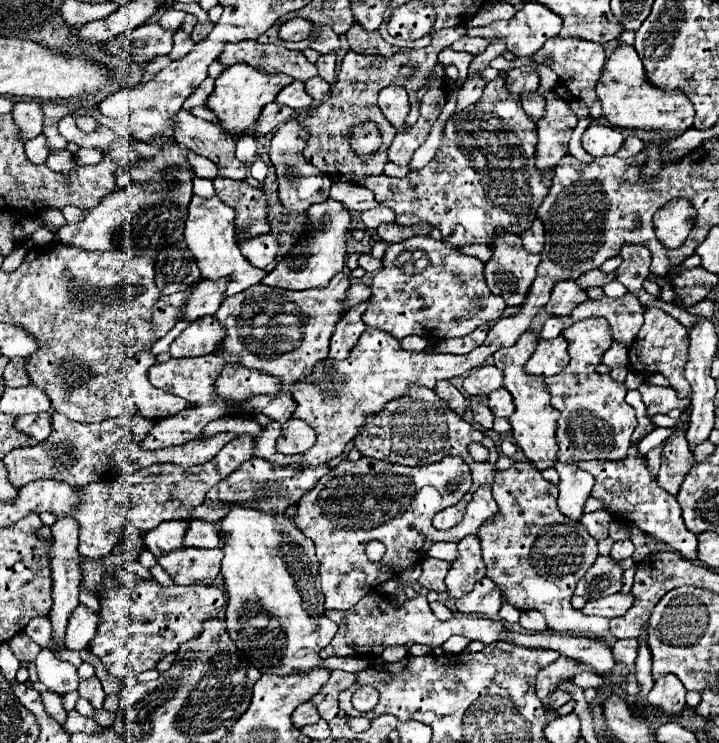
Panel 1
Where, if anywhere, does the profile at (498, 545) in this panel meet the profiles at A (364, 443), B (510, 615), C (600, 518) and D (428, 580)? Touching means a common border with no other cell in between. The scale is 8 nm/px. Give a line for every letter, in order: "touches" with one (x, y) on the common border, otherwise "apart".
A: touches (492, 476)
B: touches (511, 605)
C: touches (587, 530)
D: apart

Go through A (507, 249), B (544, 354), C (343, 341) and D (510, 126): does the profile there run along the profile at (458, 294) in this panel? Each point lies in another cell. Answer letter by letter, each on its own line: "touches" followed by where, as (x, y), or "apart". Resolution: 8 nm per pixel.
A: touches (489, 287)
B: apart
C: touches (363, 314)
D: touches (450, 243)

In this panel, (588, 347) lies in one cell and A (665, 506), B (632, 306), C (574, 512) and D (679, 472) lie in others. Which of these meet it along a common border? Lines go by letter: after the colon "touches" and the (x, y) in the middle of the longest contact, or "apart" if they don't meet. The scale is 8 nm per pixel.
A: touches (607, 459)
B: touches (598, 318)
C: touches (567, 462)
D: apart

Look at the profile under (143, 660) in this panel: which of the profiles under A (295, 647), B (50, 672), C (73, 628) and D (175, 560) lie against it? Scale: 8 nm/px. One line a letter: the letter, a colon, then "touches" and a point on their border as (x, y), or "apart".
A: touches (223, 588)
B: apart
C: touches (95, 632)
D: touches (195, 582)

